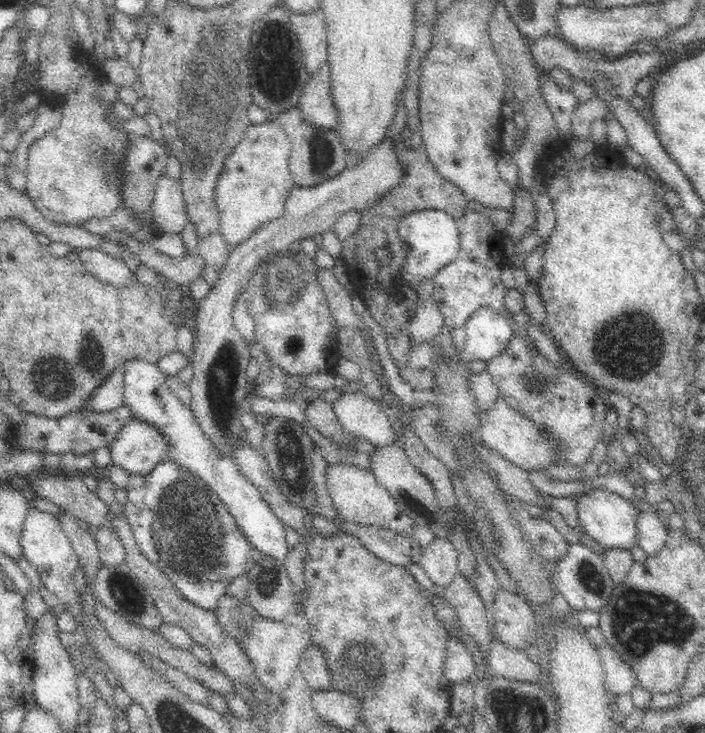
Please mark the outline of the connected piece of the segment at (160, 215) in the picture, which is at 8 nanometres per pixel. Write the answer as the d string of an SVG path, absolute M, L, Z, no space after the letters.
M165 172L158 179L151 204L151 214L160 227L160 235L181 235L190 223L181 180L170 178Z

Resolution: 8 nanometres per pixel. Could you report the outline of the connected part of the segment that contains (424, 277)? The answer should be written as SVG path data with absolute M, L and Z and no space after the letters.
M426 210L410 214L398 226L399 238L406 244L408 254L402 259L401 280L403 285L420 290L424 282L434 282L434 278L455 259L461 250L461 235L457 220L442 210Z

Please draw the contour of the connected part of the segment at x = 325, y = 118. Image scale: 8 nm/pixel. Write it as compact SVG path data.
M322 66L316 76L312 76L306 84L304 94L298 109L302 111L302 117L308 123L314 123L318 127L336 129L340 111L334 104L332 96L332 77L329 66Z

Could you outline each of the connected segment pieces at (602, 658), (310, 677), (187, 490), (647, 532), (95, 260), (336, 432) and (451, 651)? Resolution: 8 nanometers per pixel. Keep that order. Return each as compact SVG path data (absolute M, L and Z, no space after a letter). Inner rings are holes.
M603 644L595 648L598 661L602 665L602 675L604 676L604 687L606 693L614 698L630 694L636 685L636 679L632 671L628 669L611 646Z
M308 645L300 653L299 660L302 679L310 691L331 689L332 677L330 677L330 672L326 667L326 660L322 658L322 653L316 646Z
M170 460L158 463L149 474L131 476L125 490L128 493L128 502L124 504L125 518L139 551L178 587L186 600L203 609L212 609L237 576L250 572L254 565L250 555L253 548L206 481Z
M649 509L649 513L640 513L638 522L638 546L649 557L659 555L668 540L669 529L660 521L658 512Z
M80 249L75 251L89 276L112 285L127 285L132 277L125 262L116 261L100 249Z
M316 399L306 402L304 409L304 424L314 430L318 430L333 441L342 441L342 430L338 419L333 411L333 404L324 399Z
M457 638L446 642L445 674L450 684L474 685L479 679L474 656Z

